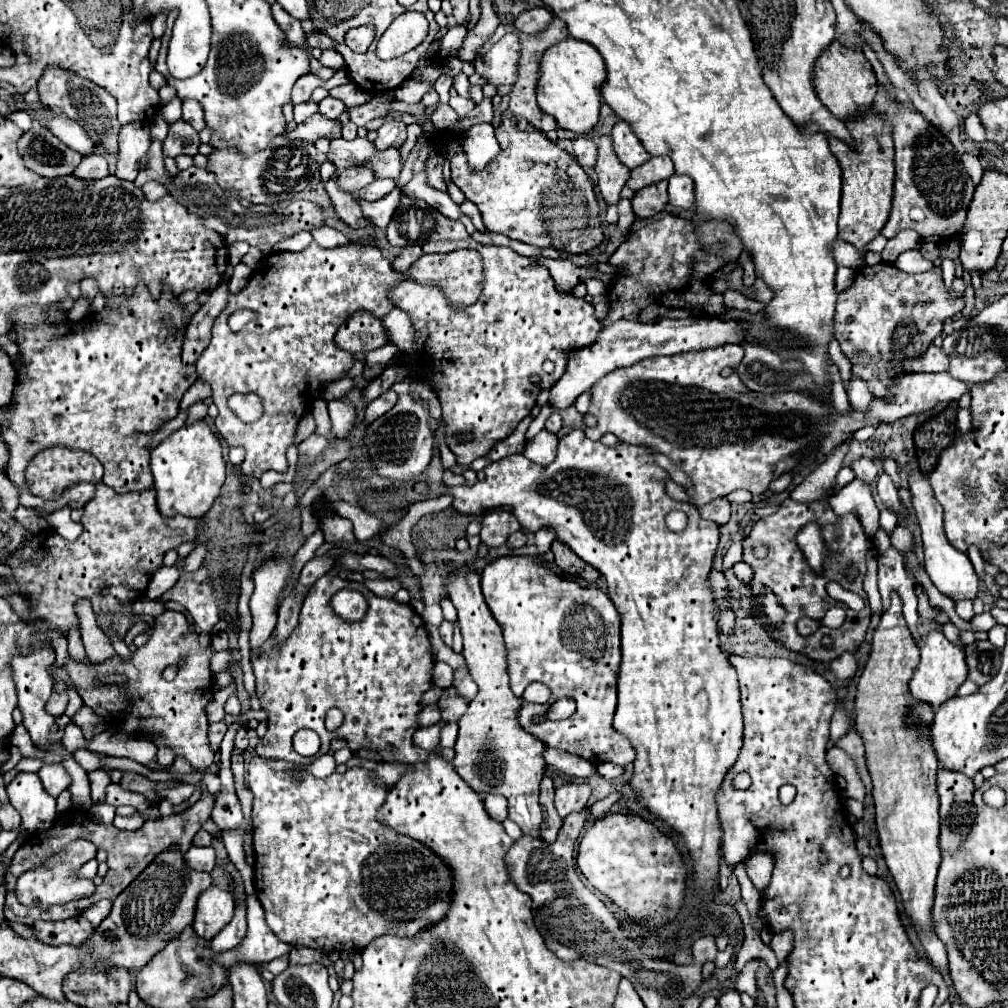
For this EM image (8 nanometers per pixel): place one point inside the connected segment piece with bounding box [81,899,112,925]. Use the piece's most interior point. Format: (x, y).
(94, 913)

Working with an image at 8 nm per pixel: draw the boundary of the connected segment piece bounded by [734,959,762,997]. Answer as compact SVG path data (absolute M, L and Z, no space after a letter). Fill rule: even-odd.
M752 959L746 963L746 967L738 973L734 981L734 989L740 993L748 993L750 997L756 997L756 971L760 967L762 959Z

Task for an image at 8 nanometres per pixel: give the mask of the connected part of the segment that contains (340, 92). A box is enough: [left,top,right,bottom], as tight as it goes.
[330,83,372,107]

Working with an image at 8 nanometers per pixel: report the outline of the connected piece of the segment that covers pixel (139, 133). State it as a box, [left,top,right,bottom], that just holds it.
[116,123,152,181]

